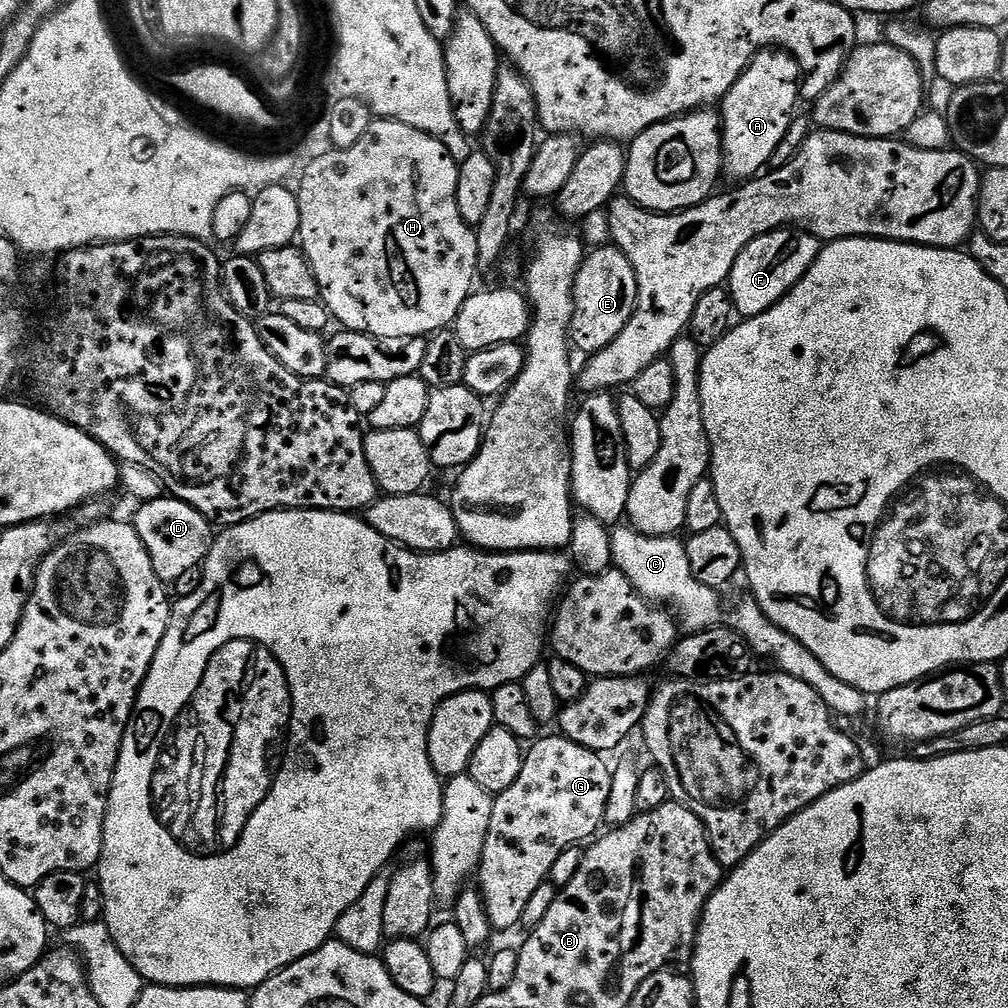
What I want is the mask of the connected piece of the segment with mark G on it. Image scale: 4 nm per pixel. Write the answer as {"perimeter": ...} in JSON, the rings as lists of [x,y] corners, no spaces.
{"perimeter":[[[562,734],[555,735],[541,735],[525,751],[518,778],[492,802],[490,830],[478,869],[478,891],[497,933],[520,924],[534,890],[551,877],[548,875],[560,855],[575,844],[591,841],[604,824],[612,781],[610,764],[601,753],[586,750]]]}

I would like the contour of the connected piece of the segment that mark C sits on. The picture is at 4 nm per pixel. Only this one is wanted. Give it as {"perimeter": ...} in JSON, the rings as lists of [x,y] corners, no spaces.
{"perimeter":[[[631,526],[613,527],[611,533],[613,565],[626,574],[626,578],[630,578],[645,600],[667,606],[682,624],[684,619],[685,626],[692,632],[703,632],[705,628],[715,628],[721,623],[721,593],[717,589],[702,586],[702,582],[694,578],[683,539],[676,536],[647,536]]]}

